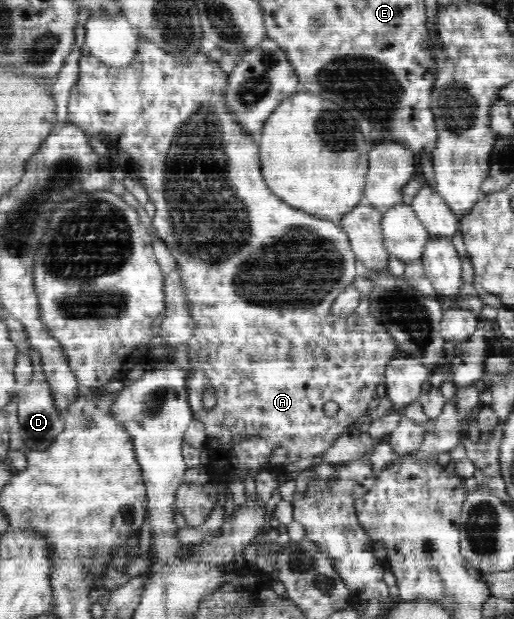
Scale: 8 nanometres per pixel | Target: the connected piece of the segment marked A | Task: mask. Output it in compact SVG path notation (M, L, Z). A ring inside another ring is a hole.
M139 38L137 54L128 68L110 68L98 60L95 56L84 55L80 57L79 62L80 75L78 82L70 90L68 101L67 120L73 121L78 128L84 129L86 136L91 138L99 137L108 143L110 149L122 150L126 152L132 160L138 164L138 176L141 178L141 184L144 184L149 199L154 203L156 214L152 220L153 227L156 228L157 236L160 241L164 241L170 254L178 267L178 274L182 277L182 292L186 295L186 308L190 309L190 316L194 319L194 336L188 340L190 346L190 359L194 370L190 376L212 376L212 380L203 381L200 388L200 378L196 380L187 380L186 390L188 402L193 417L205 424L207 442L205 447L208 449L209 462L207 467L210 478L205 484L186 484L176 492L175 510L180 512L185 518L186 527L198 528L214 512L214 508L224 505L227 496L232 493L232 486L240 482L244 486L246 476L262 476L262 472L272 472L274 476L286 476L286 468L290 464L298 464L298 460L314 460L314 456L320 456L325 450L328 450L334 441L342 434L350 432L359 421L368 414L368 404L373 399L376 386L383 384L385 379L385 368L389 362L396 358L400 350L397 341L392 340L388 332L385 332L385 324L374 320L374 318L356 318L354 314L348 318L336 318L328 310L332 308L332 300L353 283L356 278L356 255L352 250L348 235L345 229L337 221L314 218L306 212L298 212L296 208L290 208L286 202L278 200L266 184L264 178L260 176L260 158L258 158L258 146L252 136L242 136L238 132L238 124L234 124L234 116L228 116L226 104L222 104L222 88L226 88L226 74L218 66L218 62L206 58L202 52L194 56L194 60L189 60L190 66L182 66L176 58L171 58L156 43L150 43L150 39ZM205 384L211 384L215 392L216 405L208 410L204 407L203 390ZM326 402L336 402L339 410L335 417L330 417L324 412ZM276 446L282 446L288 451L286 464L270 464L269 456Z

